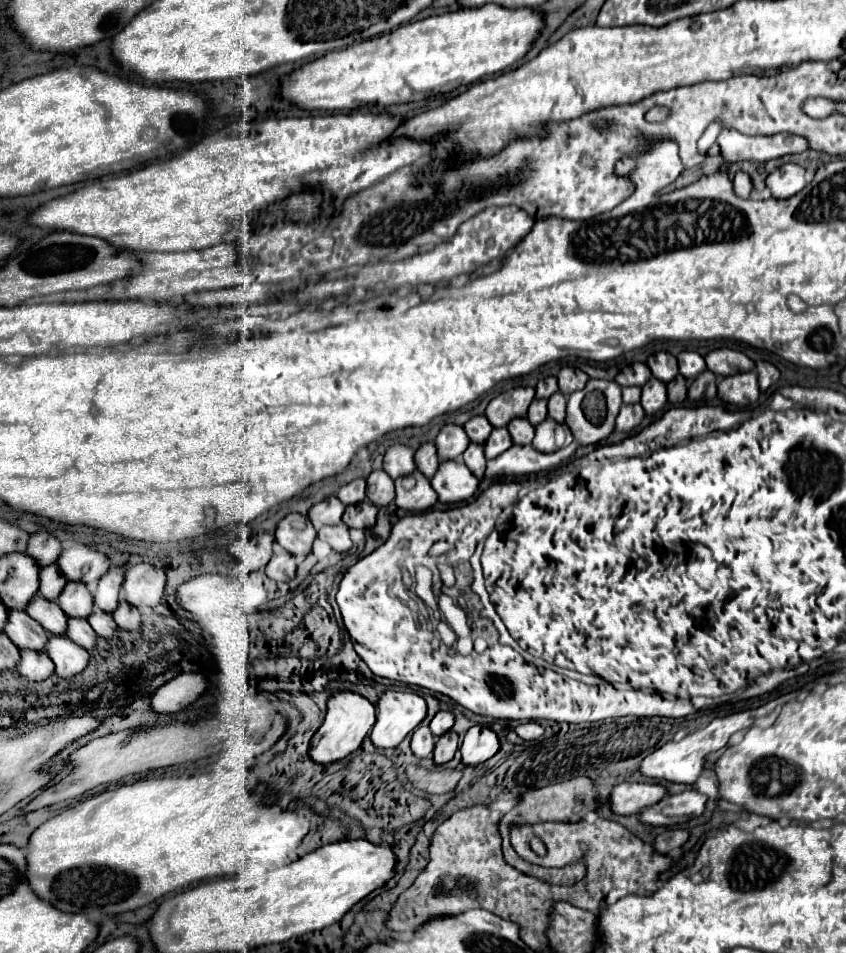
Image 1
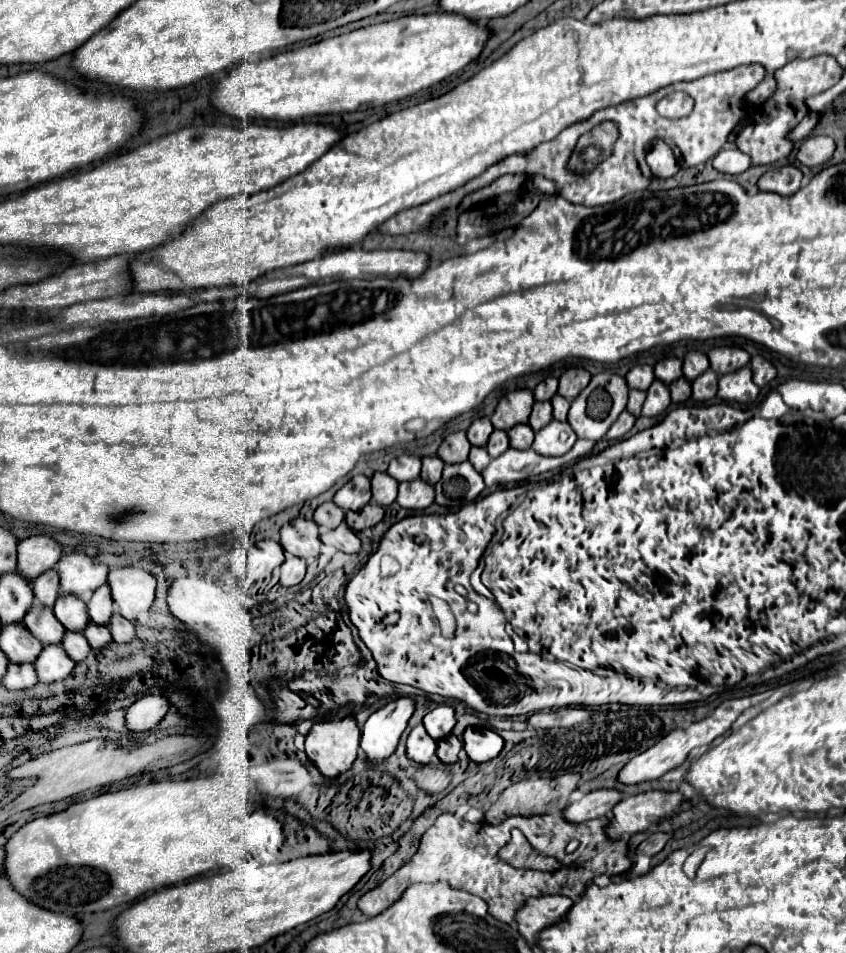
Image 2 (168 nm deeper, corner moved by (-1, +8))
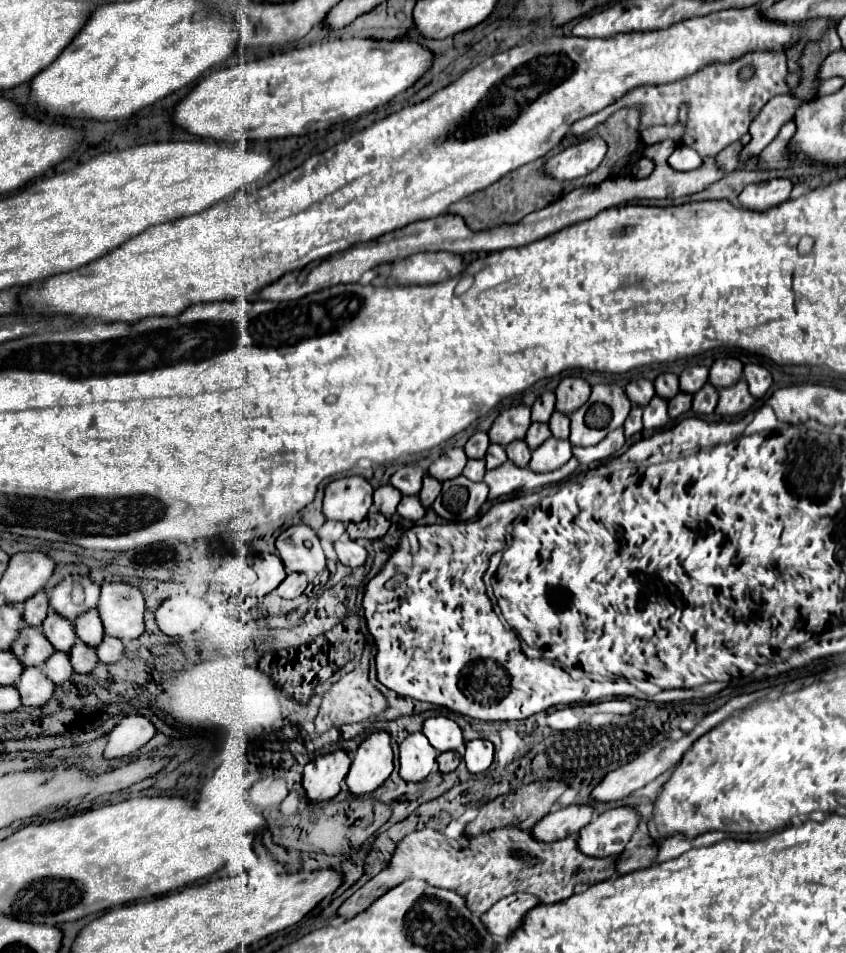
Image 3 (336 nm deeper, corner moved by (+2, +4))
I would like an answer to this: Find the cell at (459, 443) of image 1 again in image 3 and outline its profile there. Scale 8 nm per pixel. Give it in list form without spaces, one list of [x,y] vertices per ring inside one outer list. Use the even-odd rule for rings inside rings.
[[[452,448],[446,454],[442,454],[436,462],[430,464],[428,476],[436,478],[436,480],[442,480],[442,482],[452,480],[452,478],[462,474],[466,462],[468,462],[468,458],[466,458],[464,450],[462,448]]]

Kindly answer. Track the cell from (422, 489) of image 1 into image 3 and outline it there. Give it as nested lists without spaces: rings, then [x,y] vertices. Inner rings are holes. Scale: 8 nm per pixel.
[[[402,496],[400,504],[398,504],[398,514],[400,514],[404,520],[416,522],[416,520],[420,520],[420,518],[426,514],[426,510],[424,510],[424,506],[420,504],[420,498],[418,498],[418,496]]]

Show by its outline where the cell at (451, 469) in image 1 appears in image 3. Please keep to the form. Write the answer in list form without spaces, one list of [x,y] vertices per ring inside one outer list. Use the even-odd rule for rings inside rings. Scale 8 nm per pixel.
[[[458,476],[442,482],[440,498],[436,498],[432,508],[448,522],[466,522],[478,516],[486,498],[488,486],[484,486],[484,482],[472,482],[466,476]]]

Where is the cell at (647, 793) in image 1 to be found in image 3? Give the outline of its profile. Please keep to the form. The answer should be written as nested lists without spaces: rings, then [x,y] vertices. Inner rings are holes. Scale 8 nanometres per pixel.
[[[568,806],[558,812],[550,812],[544,816],[530,832],[532,838],[544,840],[544,842],[556,842],[564,840],[570,834],[578,834],[584,824],[592,820],[592,808],[590,806]]]

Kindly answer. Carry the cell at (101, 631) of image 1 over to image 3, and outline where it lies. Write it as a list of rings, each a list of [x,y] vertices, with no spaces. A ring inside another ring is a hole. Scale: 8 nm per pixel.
[[[76,642],[70,650],[70,664],[72,664],[72,670],[76,674],[86,674],[86,672],[92,672],[98,664],[96,660],[96,650],[94,648],[88,648],[84,646],[84,642]]]

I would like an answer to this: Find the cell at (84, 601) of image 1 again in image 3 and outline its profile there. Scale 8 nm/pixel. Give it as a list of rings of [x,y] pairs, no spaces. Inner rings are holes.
[[[50,612],[46,616],[46,620],[42,622],[42,632],[58,652],[70,652],[72,644],[76,642],[76,632],[72,622],[64,620],[56,612]]]

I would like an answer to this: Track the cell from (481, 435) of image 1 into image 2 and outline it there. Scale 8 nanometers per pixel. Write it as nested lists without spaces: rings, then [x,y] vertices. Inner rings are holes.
[[[479,418],[479,420],[475,420],[469,426],[467,438],[469,438],[469,442],[473,446],[485,446],[487,440],[489,440],[489,436],[491,436],[491,432],[493,432],[493,426],[491,426],[489,418]]]

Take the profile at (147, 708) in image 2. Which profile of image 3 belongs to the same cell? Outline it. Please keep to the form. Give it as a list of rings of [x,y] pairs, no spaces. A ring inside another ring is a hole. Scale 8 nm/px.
[[[132,714],[120,720],[116,728],[108,734],[108,744],[104,750],[104,758],[122,758],[142,748],[156,734],[150,720],[144,716]]]

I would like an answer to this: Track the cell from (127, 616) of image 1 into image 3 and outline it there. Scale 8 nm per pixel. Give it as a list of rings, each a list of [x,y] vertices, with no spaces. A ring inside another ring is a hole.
[[[104,636],[102,644],[96,648],[96,656],[100,664],[114,664],[122,658],[124,652],[124,644],[118,638],[112,636]]]

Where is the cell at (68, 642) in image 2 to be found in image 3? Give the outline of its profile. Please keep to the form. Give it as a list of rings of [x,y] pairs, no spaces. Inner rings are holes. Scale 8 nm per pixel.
[[[54,652],[42,666],[44,674],[56,684],[60,686],[62,682],[66,682],[72,676],[72,666],[70,666],[70,658],[64,652]]]

